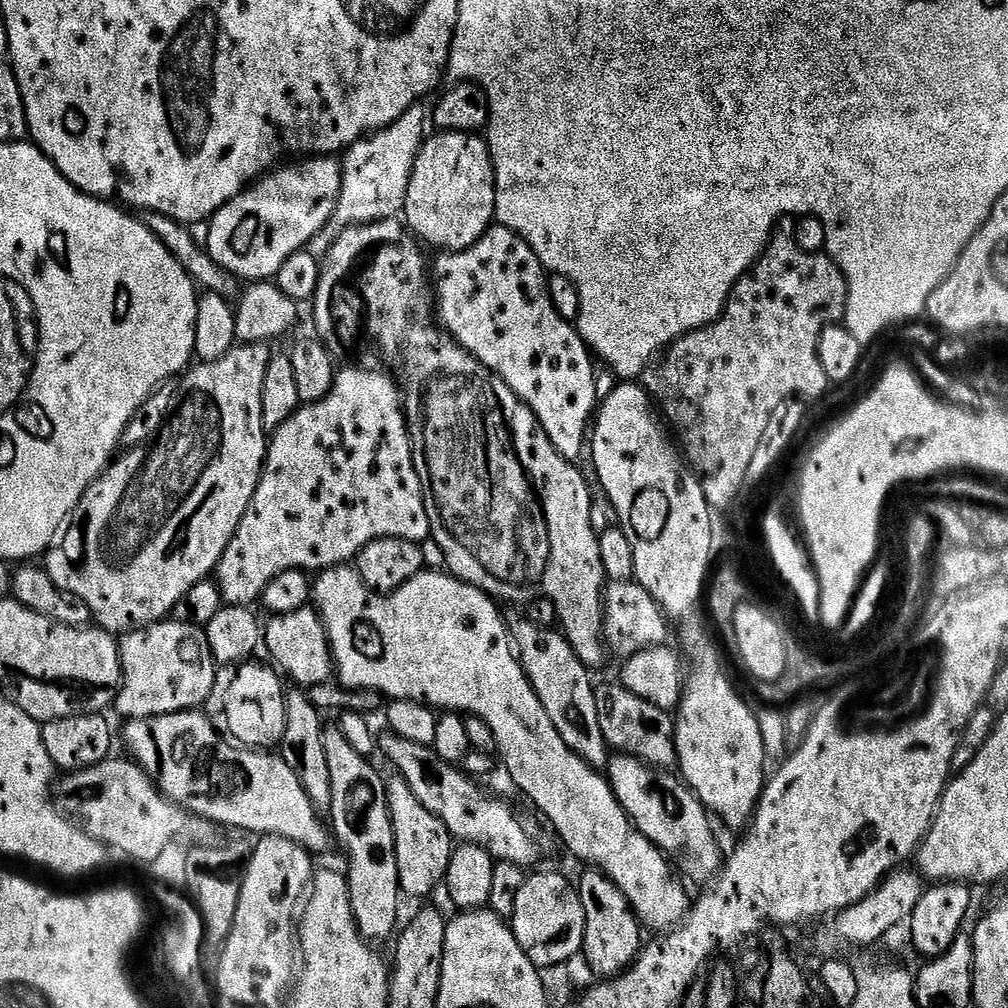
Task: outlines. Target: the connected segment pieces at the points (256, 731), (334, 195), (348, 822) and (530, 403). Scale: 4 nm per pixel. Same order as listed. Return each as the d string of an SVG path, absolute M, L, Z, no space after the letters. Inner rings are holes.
M254 665L221 667L214 678L214 690L210 690L210 698L202 708L223 739L241 748L272 750L286 734L285 681L275 667Z
M317 156L289 164L292 164L289 168L280 166L259 177L251 187L235 196L228 204L222 205L207 225L206 247L213 262L241 281L264 282L275 277L280 264L286 262L290 254L307 249L311 245L308 243L311 240L313 243L328 225L330 214L334 214L342 186L341 161L332 156Z
M338 726L325 727L324 745L326 766L330 766L330 831L335 843L341 844L348 855L346 875L356 928L365 941L384 940L397 931L396 919L400 916L402 901L388 786L385 777L380 777L379 770L368 764L372 763L369 757L358 754L358 750L346 742L346 734L342 734Z
M493 226L488 229L486 235L474 246L470 246L461 252L444 252L437 256L440 257L437 258L436 264L434 260L434 296L438 301L439 323L443 325L448 335L461 348L466 349L470 355L482 361L494 374L498 374L498 378L502 378L502 382L506 382L506 386L510 386L510 390L514 390L517 398L528 408L531 408L532 413L536 416L536 421L540 424L541 430L550 438L550 442L558 450L558 454L562 454L567 460L579 461L578 458L583 452L585 455L586 441L590 436L590 421L598 408L598 396L596 400L596 368L592 365L594 356L588 345L585 344L584 339L580 337L575 323L571 319L564 320L563 314L556 309L556 304L552 301L552 292L548 289L550 276L543 262L538 258L538 254L534 254L531 246L516 232L510 231L509 228Z

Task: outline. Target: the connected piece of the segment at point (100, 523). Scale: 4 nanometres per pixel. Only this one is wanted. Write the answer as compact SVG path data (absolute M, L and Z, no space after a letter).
M240 342L222 358L197 363L179 381L181 382L180 397L177 398L176 405L172 408L172 417L161 426L152 449L144 453L142 449L136 448L133 452L126 453L124 457L121 455L115 462L109 463L107 469L101 472L100 477L85 490L79 506L70 517L70 527L63 533L64 541L62 541L63 536L59 541L60 548L58 544L47 553L46 571L50 574L52 581L63 592L67 592L69 596L75 596L81 604L85 604L91 619L105 632L127 634L137 628L147 628L150 624L161 623L175 609L182 594L190 590L190 586L194 586L199 580L209 579L215 573L226 546L236 537L236 531L242 522L242 514L246 514L254 498L254 490L258 486L260 472L264 468L264 458L268 455L268 440L262 422L262 382L266 382L268 363L272 361L274 355L273 349L268 348L271 347L264 342L259 344Z

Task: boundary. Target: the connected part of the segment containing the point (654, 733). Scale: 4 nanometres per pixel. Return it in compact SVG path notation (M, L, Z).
M619 682L599 685L596 688L596 701L598 722L602 725L604 741L609 749L632 756L656 770L668 770L677 763L676 726L665 709L646 702L646 698L638 698L638 694L626 690Z

